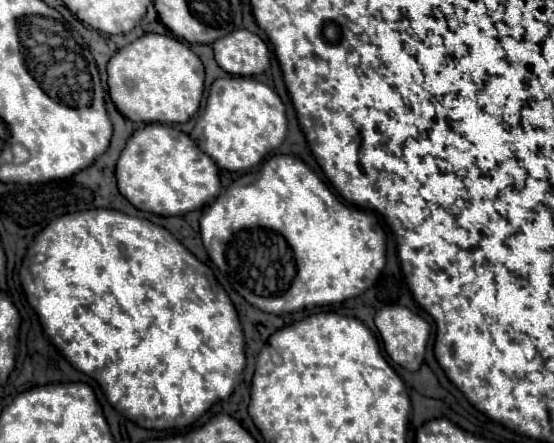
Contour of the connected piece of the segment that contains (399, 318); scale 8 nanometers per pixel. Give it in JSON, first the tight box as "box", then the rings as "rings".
{"box":[375,306,429,370],"rings":[[[385,306],[375,314],[375,326],[389,358],[405,370],[417,370],[425,356],[429,324],[405,306]]]}

